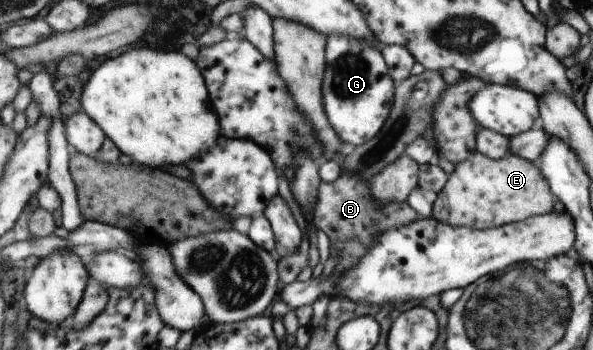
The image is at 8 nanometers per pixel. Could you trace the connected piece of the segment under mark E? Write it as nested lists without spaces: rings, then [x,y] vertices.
[[[475,151],[466,161],[460,161],[453,167],[453,171],[447,175],[442,189],[436,194],[431,205],[432,219],[442,225],[485,230],[524,221],[528,217],[544,215],[552,211],[551,189],[546,183],[546,179],[542,177],[541,170],[535,163],[529,162],[525,158],[506,154],[506,157],[502,157],[502,159],[493,160]]]

